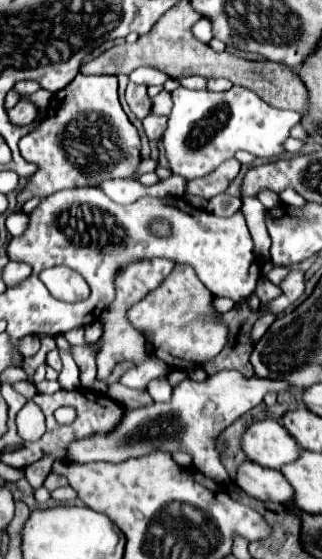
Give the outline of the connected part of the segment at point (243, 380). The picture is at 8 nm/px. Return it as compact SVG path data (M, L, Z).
M217 371L205 381L185 379L173 387L171 401L151 403L137 409L125 409L117 427L109 433L95 433L83 439L69 443L65 459L61 463L93 463L93 461L111 461L123 463L131 457L143 457L153 451L177 453L185 451L191 455L193 465L199 473L213 479L215 483L229 485L229 477L219 461L219 451L215 451L213 441L219 433L239 419L243 413L253 409L263 401L267 391L287 391L291 385L285 381L269 381L261 377L243 377L239 371Z

